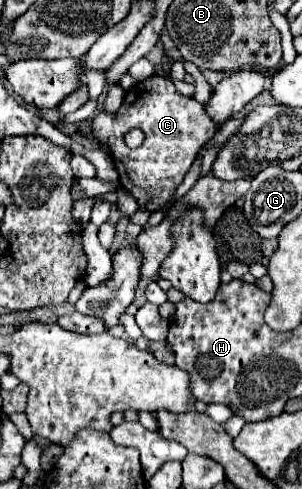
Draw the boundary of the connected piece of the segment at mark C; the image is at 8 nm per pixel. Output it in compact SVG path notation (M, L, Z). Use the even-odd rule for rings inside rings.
M151 75L149 79L135 83L135 89L125 93L119 111L101 111L91 123L91 135L97 143L107 147L107 153L119 171L121 187L137 199L141 211L161 211L163 215L169 215L175 207L175 189L183 183L199 149L213 141L215 133L217 125L207 117L205 107L193 97L181 95L173 81L161 75ZM135 127L145 133L145 141L133 151L127 147L125 135Z

